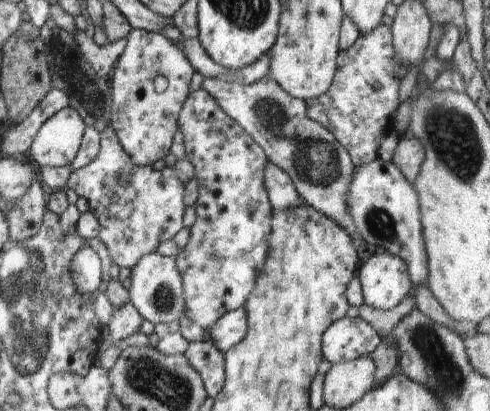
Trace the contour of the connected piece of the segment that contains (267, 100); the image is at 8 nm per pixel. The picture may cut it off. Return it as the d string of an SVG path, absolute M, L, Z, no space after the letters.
M206 77L201 88L264 149L268 160L288 173L304 203L328 215L342 225L352 238L361 241L345 206L345 194L356 166L334 135L307 117L305 101L282 90L270 77L261 78L251 85Z

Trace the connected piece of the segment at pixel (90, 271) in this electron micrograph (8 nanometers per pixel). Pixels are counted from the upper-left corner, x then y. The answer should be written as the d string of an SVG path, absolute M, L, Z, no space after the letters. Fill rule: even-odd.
M89 246L82 247L73 256L70 272L76 290L84 296L92 295L100 281L98 254Z

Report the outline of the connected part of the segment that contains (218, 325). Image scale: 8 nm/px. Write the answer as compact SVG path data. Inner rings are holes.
M244 307L228 311L210 329L209 340L221 353L226 354L245 337L247 326Z

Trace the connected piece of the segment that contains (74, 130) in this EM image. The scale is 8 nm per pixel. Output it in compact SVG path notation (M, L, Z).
M64 107L36 133L29 148L29 160L36 167L68 168L79 151L85 128L85 122L74 108Z

